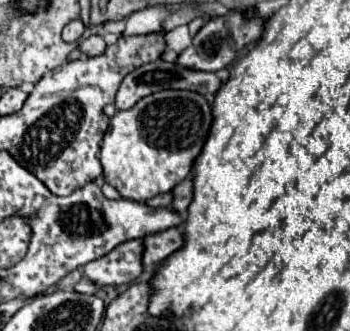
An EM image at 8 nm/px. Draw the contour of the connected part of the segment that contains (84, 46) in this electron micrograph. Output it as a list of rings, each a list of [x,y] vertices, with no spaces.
[[[90,35],[80,43],[80,51],[84,55],[88,55],[88,57],[100,55],[100,53],[104,53],[104,49],[106,49],[106,43],[104,43],[104,39],[100,35]]]

